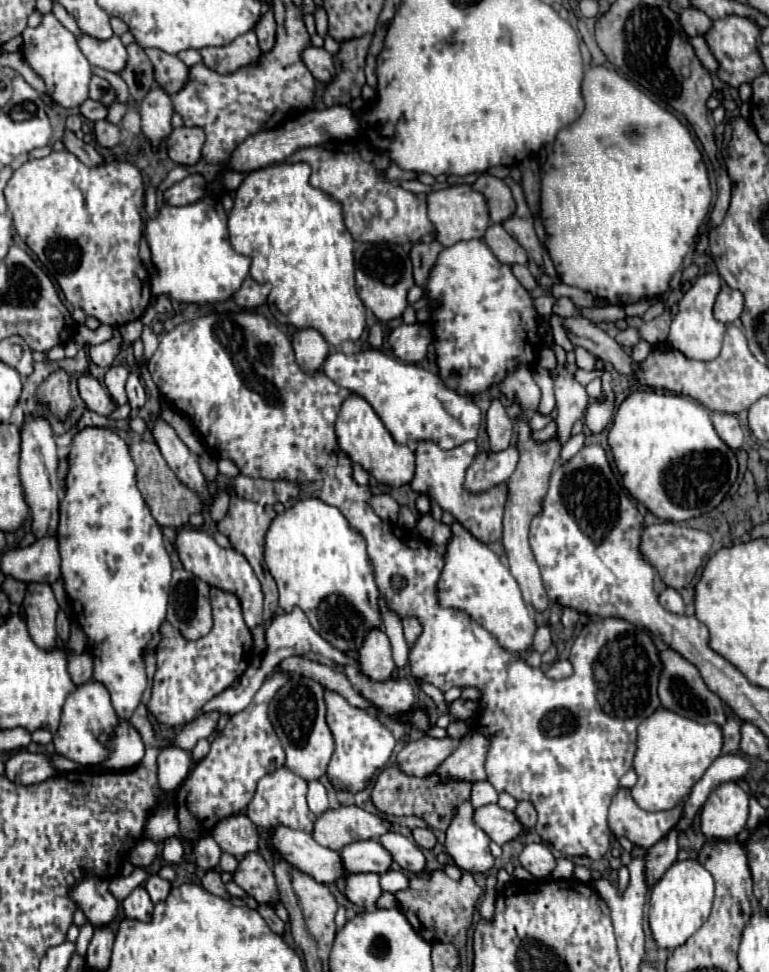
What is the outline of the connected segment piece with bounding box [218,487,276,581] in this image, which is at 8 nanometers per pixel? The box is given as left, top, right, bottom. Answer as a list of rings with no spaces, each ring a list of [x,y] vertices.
[[[226,487],[230,493],[230,509],[226,519],[218,521],[218,531],[224,533],[232,547],[240,551],[252,565],[258,579],[264,579],[264,537],[270,521],[276,511],[272,505],[258,505],[254,501],[242,499],[234,493],[232,487]]]

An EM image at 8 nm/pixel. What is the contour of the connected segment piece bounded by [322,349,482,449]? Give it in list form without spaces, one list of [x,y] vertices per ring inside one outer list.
[[[368,349],[354,355],[334,351],[328,355],[322,371],[326,377],[334,377],[334,383],[364,397],[396,443],[414,445],[418,441],[432,441],[442,449],[454,449],[478,437],[482,415],[472,399],[464,399],[452,389],[446,389],[438,375],[398,361],[382,351]]]

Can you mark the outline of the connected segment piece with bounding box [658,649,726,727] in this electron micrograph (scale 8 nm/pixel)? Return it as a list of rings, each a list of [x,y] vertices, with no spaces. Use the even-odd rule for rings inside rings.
[[[674,649],[660,651],[660,659],[662,659],[662,675],[658,679],[658,697],[662,707],[672,709],[674,713],[680,713],[682,717],[694,719],[698,723],[716,723],[722,727],[726,723],[722,701],[716,693],[712,693],[706,687],[700,671]]]

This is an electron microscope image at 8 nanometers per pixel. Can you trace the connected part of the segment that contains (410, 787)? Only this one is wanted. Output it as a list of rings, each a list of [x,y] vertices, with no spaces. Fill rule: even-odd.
[[[392,763],[390,767],[380,771],[372,789],[372,801],[376,809],[384,815],[398,815],[398,817],[414,815],[424,819],[428,827],[446,831],[454,817],[454,809],[462,801],[470,801],[470,789],[472,789],[472,783],[468,781],[460,781],[454,777],[442,779],[438,773],[426,775],[426,777],[412,777],[412,775],[406,775],[396,763]]]

